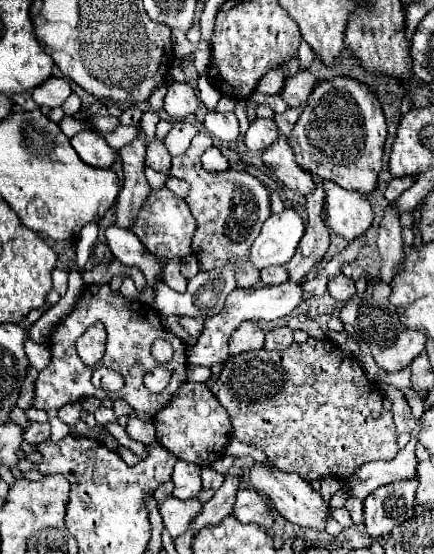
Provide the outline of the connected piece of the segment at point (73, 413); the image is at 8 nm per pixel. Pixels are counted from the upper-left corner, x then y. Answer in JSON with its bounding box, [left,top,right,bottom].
[58,402,82,428]

